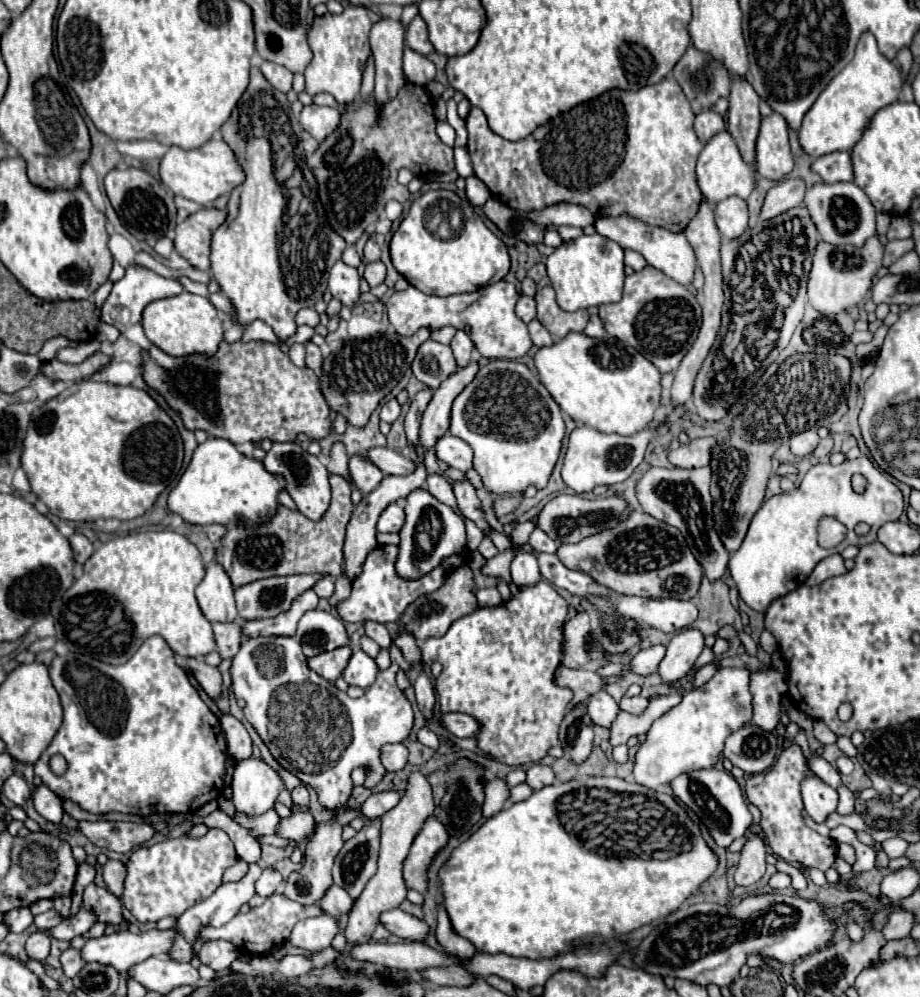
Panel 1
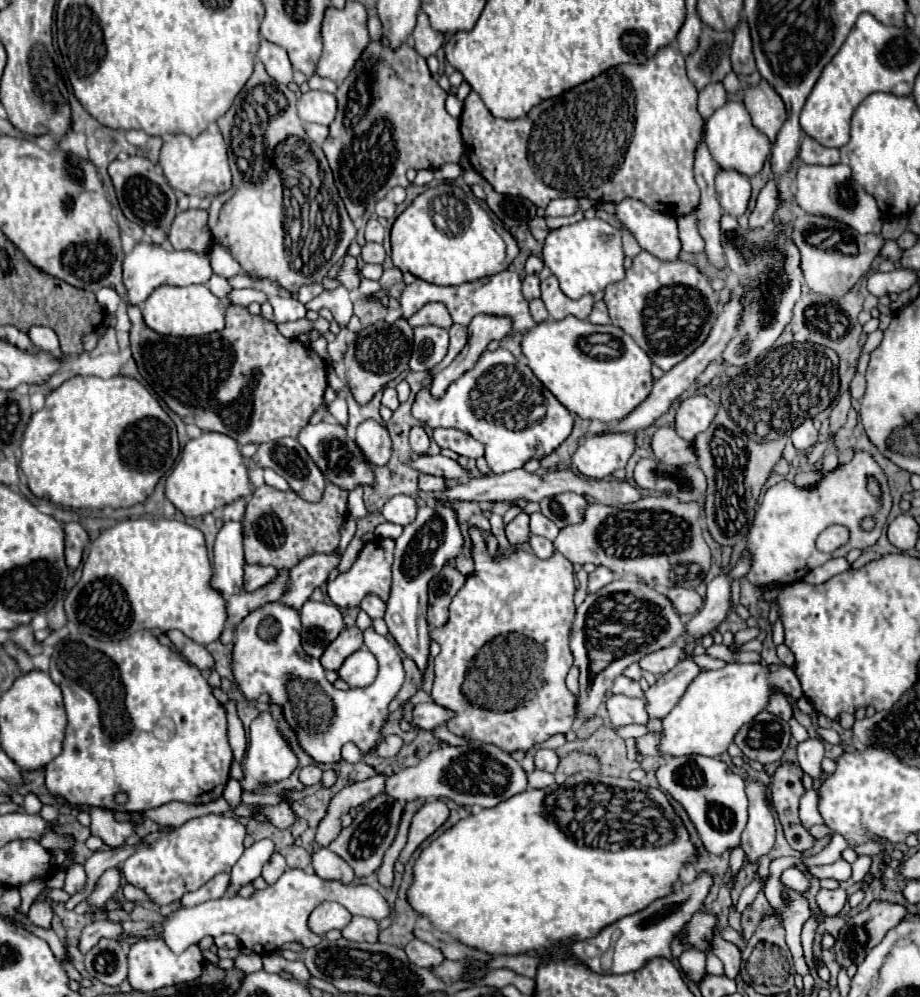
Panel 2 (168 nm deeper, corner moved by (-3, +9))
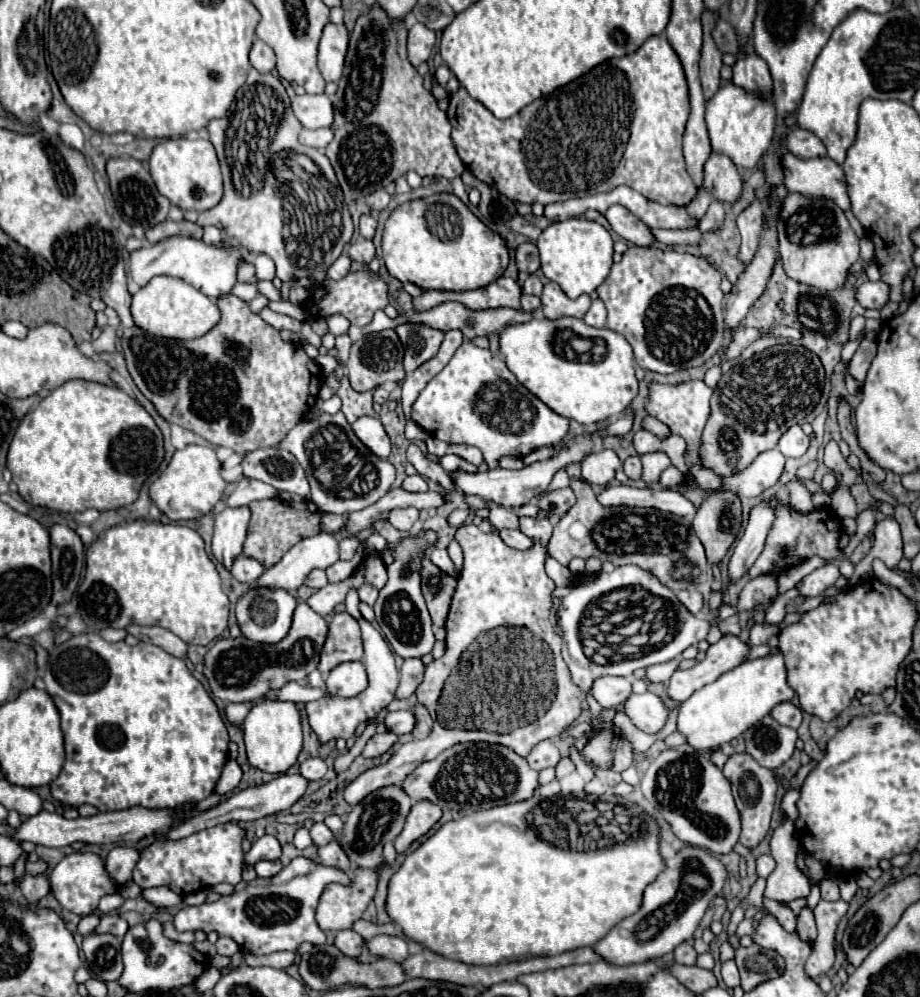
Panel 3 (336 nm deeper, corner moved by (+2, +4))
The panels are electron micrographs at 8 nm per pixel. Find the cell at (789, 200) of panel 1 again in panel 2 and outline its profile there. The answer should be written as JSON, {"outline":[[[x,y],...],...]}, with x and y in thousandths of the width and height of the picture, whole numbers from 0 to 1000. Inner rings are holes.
{"outline":[[[837,181],[828,189],[824,203],[822,203],[822,207],[813,219],[815,229],[828,229],[837,221],[837,217],[841,215],[841,209],[846,209],[846,189],[841,189],[841,181]]]}

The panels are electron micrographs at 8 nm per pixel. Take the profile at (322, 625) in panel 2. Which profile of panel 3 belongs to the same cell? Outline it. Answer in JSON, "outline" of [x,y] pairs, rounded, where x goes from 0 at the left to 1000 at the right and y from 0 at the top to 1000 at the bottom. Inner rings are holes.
{"outline":[[[327,603],[318,617],[318,627],[308,643],[301,647],[275,645],[266,639],[238,641],[223,657],[223,679],[229,687],[232,699],[249,705],[268,705],[282,701],[292,691],[303,691],[314,683],[332,683],[332,679],[345,671],[347,655],[358,635],[358,625],[347,615],[340,615],[332,603]]]}

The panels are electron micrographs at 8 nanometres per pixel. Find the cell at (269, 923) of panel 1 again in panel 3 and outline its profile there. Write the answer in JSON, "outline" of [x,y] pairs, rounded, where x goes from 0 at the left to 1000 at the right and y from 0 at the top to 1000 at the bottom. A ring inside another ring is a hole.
{"outline":[[[323,860],[314,870],[295,882],[277,882],[273,886],[262,884],[255,894],[247,900],[240,900],[234,906],[221,906],[214,910],[199,910],[190,918],[190,932],[201,934],[236,934],[240,940],[251,940],[258,944],[262,954],[275,958],[290,958],[297,954],[323,954],[327,946],[351,948],[353,936],[342,926],[342,910],[351,892],[358,886],[379,888],[379,880],[364,870],[347,868]]]}

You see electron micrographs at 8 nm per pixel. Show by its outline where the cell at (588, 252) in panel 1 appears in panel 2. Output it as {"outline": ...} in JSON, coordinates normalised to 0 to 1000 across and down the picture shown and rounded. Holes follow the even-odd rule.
{"outline":[[[635,219],[626,225],[598,231],[591,243],[589,261],[607,279],[609,289],[617,299],[626,301],[635,295],[648,295],[650,291],[657,291],[661,285],[672,283],[678,277],[678,253],[674,237],[676,233],[654,219]]]}

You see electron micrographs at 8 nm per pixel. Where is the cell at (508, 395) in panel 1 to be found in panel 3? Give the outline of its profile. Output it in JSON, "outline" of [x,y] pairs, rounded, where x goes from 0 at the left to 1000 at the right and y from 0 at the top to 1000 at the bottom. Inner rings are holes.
{"outline":[[[503,342],[503,346],[495,352],[484,370],[475,374],[455,394],[447,408],[447,420],[458,426],[466,436],[479,442],[521,448],[532,470],[542,468],[545,458],[571,458],[586,448],[605,448],[618,432],[618,420],[605,416],[575,390],[571,390],[553,372],[545,356],[536,356],[532,350],[521,350],[510,342]]]}

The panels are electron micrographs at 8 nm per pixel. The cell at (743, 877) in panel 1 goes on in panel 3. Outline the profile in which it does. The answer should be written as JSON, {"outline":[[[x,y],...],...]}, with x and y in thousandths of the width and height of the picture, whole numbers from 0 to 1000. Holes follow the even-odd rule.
{"outline":[[[803,755],[790,761],[788,769],[786,769],[788,779],[795,783],[797,789],[797,799],[801,805],[801,811],[805,815],[805,846],[812,852],[821,852],[836,836],[836,825],[838,825],[838,817],[840,817],[840,807],[842,807],[842,795],[845,795],[845,783],[840,781],[840,773],[827,769],[825,765],[821,765],[812,755]]]}

